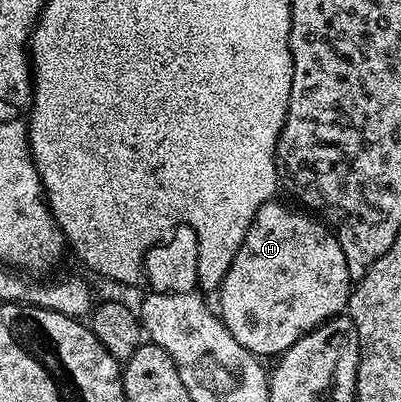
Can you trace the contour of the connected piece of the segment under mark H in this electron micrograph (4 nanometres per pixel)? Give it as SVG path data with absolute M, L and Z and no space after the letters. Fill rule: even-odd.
M279 201L262 205L218 288L220 320L230 329L234 341L257 357L283 355L303 335L341 314L348 306L350 280L342 245L323 222L300 211L291 211Z

